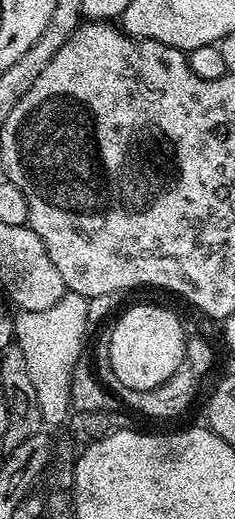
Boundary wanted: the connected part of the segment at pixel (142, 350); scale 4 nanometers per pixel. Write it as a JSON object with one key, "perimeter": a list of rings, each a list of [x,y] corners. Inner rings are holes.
{"perimeter":[[[138,304],[135,308],[128,309],[115,322],[114,329],[109,329],[108,335],[112,369],[116,372],[116,376],[120,378],[120,382],[124,382],[124,386],[132,386],[132,390],[144,390],[145,392],[153,388],[161,388],[169,382],[172,374],[176,374],[176,366],[180,366],[186,353],[188,339],[188,332],[182,329],[181,318],[172,309],[161,308],[158,304]]]}

